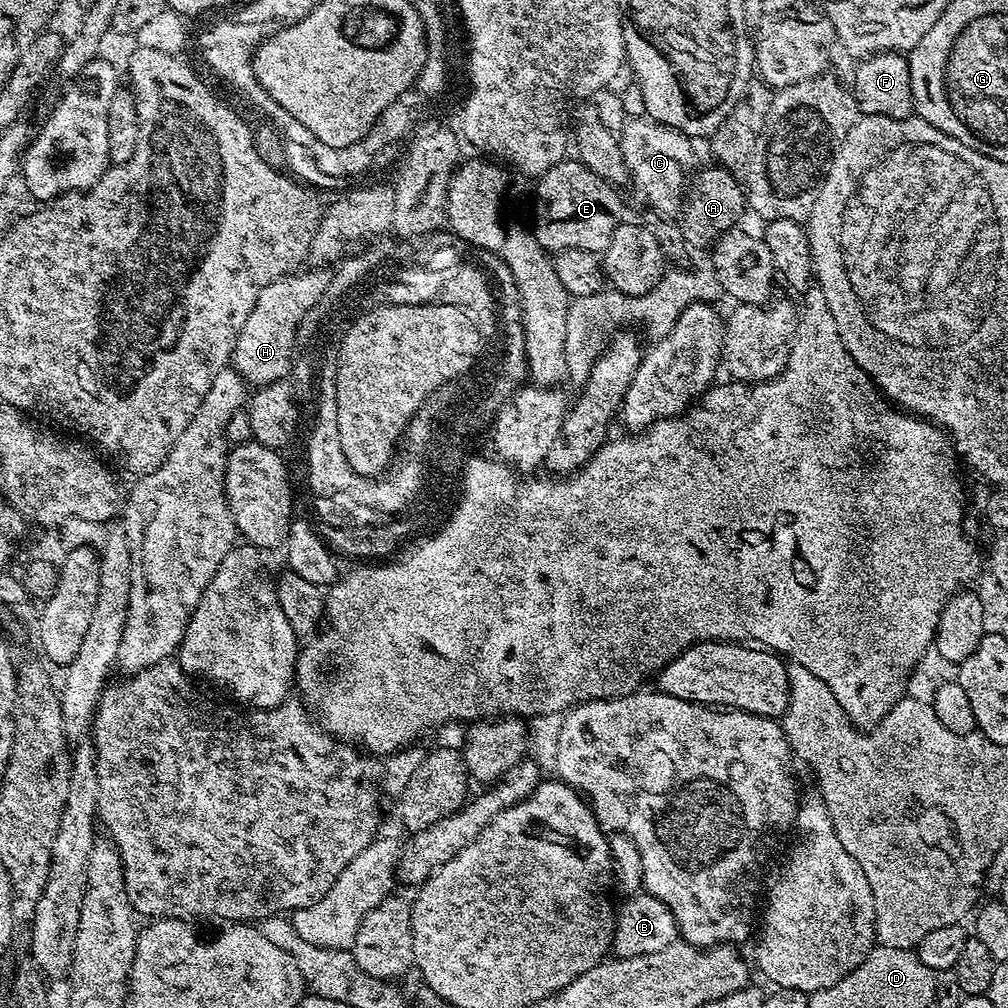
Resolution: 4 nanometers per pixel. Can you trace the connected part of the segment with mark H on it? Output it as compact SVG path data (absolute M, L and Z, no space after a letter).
M327 271L299 272L281 276L270 286L266 286L262 294L258 294L258 302L254 302L254 310L250 310L250 318L246 318L246 326L242 326L236 339L231 367L235 368L245 385L253 389L264 388L289 375L287 372L292 368L296 347L296 328L303 316L323 298L327 289Z

